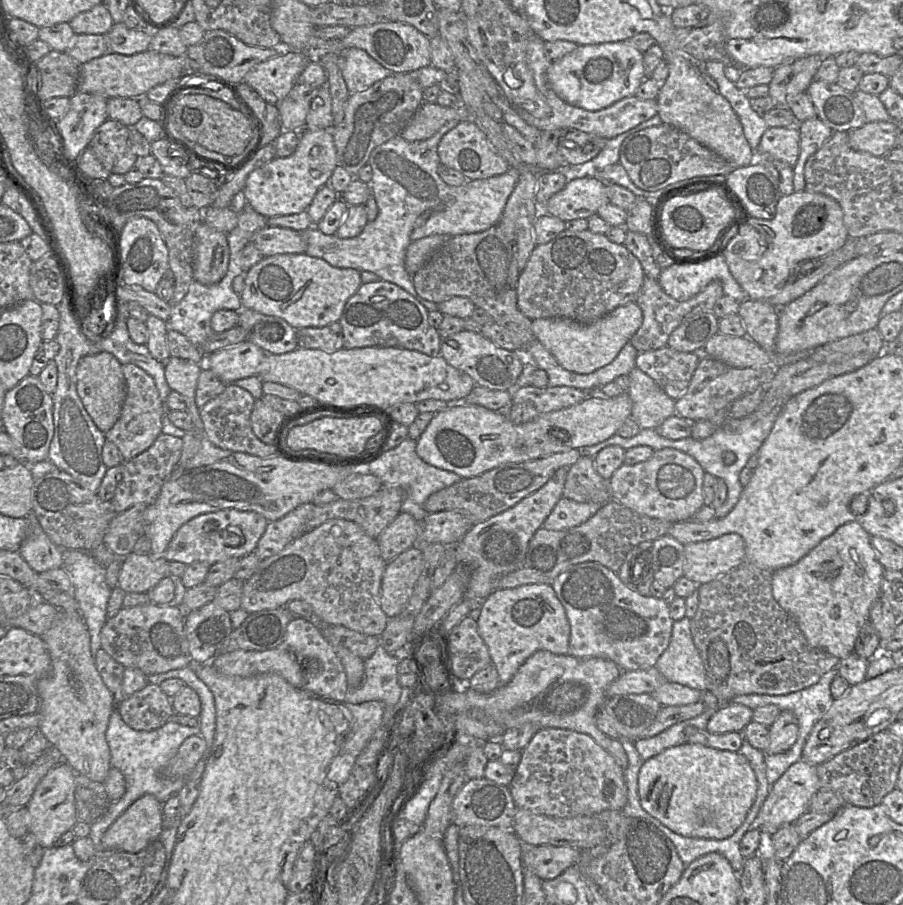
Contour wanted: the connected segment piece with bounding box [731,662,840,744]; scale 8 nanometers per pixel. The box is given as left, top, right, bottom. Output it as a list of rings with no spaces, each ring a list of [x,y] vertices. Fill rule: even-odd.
[[[840,662],[823,674],[820,680],[805,689],[785,695],[745,694],[735,696],[731,702],[745,705],[752,710],[773,704],[781,711],[792,712],[799,723],[798,738],[805,744],[813,726],[826,714],[834,699],[830,685],[839,674]]]

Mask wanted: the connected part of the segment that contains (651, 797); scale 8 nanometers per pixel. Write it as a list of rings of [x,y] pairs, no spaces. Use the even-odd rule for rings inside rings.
[[[687,742],[644,761],[638,775],[642,808],[673,832],[686,837],[730,837],[745,820],[757,788],[756,775],[740,752]]]

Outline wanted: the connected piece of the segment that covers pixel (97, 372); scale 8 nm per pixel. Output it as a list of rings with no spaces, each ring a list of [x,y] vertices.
[[[109,352],[83,356],[77,366],[77,393],[95,425],[106,433],[118,420],[126,396],[122,364]]]

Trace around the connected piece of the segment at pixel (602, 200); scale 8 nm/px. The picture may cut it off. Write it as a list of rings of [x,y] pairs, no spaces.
[[[580,177],[568,181],[544,206],[544,212],[564,222],[588,219],[608,203],[606,183],[599,177]]]

